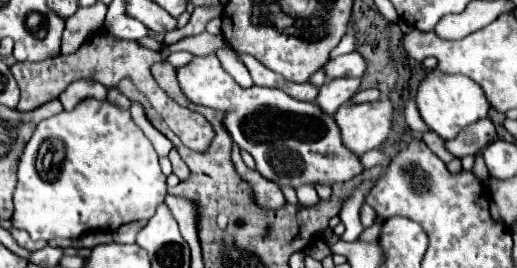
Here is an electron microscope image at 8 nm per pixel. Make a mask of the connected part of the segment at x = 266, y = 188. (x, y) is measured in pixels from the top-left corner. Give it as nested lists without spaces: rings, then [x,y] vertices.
[[[236,143],[232,145],[232,161],[234,161],[234,167],[236,167],[238,175],[242,179],[246,179],[248,183],[252,183],[252,187],[256,191],[254,193],[256,195],[256,203],[260,203],[262,207],[270,207],[270,209],[280,209],[286,203],[280,187],[274,181],[264,179],[258,171],[252,171],[252,169],[248,169],[244,165],[244,161],[240,157],[240,149],[238,149]]]

